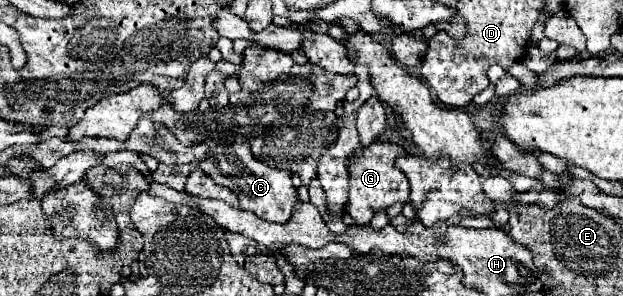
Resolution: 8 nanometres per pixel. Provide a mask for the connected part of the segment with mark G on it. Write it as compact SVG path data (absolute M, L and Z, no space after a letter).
M374 141L364 151L356 151L356 157L348 165L350 173L350 199L346 205L346 213L358 223L366 225L372 221L376 211L386 211L394 203L406 203L408 201L408 179L406 175L394 165L398 157L406 155L404 147L398 147L394 143Z

